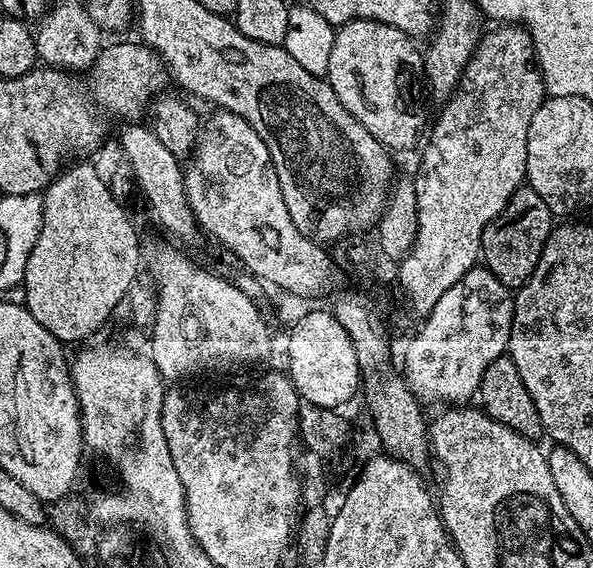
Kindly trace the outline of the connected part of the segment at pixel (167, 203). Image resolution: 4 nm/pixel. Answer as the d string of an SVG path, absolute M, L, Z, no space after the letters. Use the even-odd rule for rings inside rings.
M131 121L124 124L124 127L117 138L118 145L124 151L128 159L130 172L137 184L138 190L143 190L143 195L147 198L147 203L151 206L151 211L155 214L155 219L172 235L180 244L195 243L201 239L201 232L193 213L189 209L189 201L183 185L183 171L180 160L169 149L158 140L154 130L146 124Z

